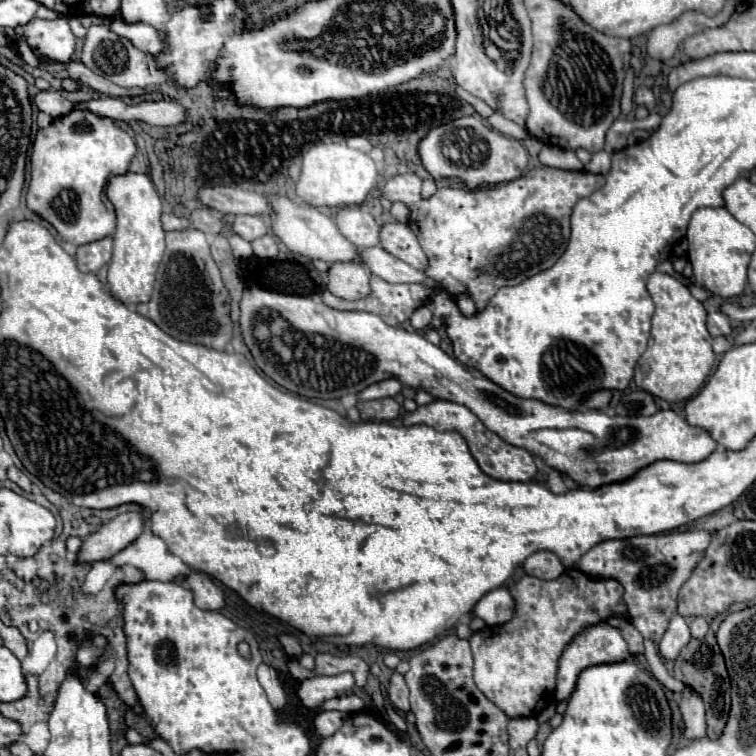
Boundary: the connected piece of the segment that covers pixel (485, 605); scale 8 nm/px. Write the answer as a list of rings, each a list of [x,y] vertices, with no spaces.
[[[505,587],[493,589],[483,595],[473,607],[471,615],[483,619],[487,625],[503,625],[513,617],[513,597]]]

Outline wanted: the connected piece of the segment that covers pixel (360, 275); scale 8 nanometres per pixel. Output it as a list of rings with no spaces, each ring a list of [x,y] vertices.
[[[329,263],[327,289],[341,299],[361,299],[369,293],[369,271],[363,263]]]

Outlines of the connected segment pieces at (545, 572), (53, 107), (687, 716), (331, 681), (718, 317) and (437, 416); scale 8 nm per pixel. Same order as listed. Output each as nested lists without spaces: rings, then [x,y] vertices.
[[[537,551],[525,559],[523,571],[537,579],[557,579],[565,567],[553,551]]]
[[[55,89],[39,91],[35,95],[35,105],[39,107],[39,111],[43,111],[43,113],[47,113],[51,117],[61,117],[61,115],[69,113],[71,107],[73,107],[73,103],[67,101],[67,99],[63,99],[59,95],[59,91],[55,91]]]
[[[685,687],[681,691],[681,701],[679,701],[679,711],[683,715],[683,735],[687,739],[701,739],[705,737],[705,707],[701,697],[691,689]]]
[[[341,673],[335,677],[311,677],[301,683],[297,695],[307,709],[317,709],[319,703],[347,693],[353,685],[355,677],[351,673]]]
[[[715,311],[715,313],[709,313],[707,315],[707,331],[711,333],[711,337],[719,337],[719,335],[729,335],[731,333],[731,323],[729,323],[729,317],[721,311]]]
[[[435,399],[429,405],[417,407],[413,413],[403,415],[403,425],[417,425],[417,423],[425,423],[425,425],[437,429],[437,431],[457,431],[467,441],[469,451],[475,457],[481,471],[485,471],[485,475],[489,475],[493,479],[499,479],[499,481],[529,481],[537,473],[533,455],[529,451],[525,451],[521,447],[513,447],[513,445],[505,443],[503,439],[499,439],[495,433],[487,431],[485,425],[465,405]]]

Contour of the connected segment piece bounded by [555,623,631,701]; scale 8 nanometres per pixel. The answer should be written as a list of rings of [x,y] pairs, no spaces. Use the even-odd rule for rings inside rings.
[[[597,623],[597,625],[589,625],[585,627],[581,633],[575,635],[575,639],[565,647],[561,659],[559,659],[559,671],[557,671],[557,689],[555,689],[555,697],[559,701],[567,699],[575,687],[577,675],[591,665],[599,665],[599,663],[613,663],[613,661],[623,661],[629,659],[631,653],[627,649],[627,643],[623,641],[621,633],[607,625],[607,623]]]

